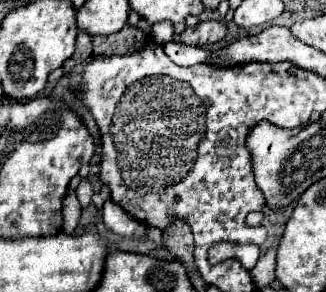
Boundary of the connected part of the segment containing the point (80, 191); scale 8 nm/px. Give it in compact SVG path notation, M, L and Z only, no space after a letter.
M80 180L78 188L76 188L76 194L78 194L78 200L80 200L82 208L86 208L90 204L90 200L92 200L92 186L90 186L90 182L88 180Z

